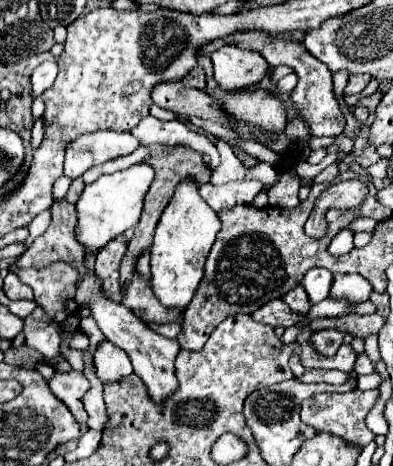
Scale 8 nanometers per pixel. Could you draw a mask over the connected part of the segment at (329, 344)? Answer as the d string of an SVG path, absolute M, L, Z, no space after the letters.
M327 329L327 331L317 331L311 337L311 341L315 343L315 347L317 347L319 353L323 353L323 355L335 355L337 349L339 349L339 345L343 343L343 337L345 337L343 333Z

